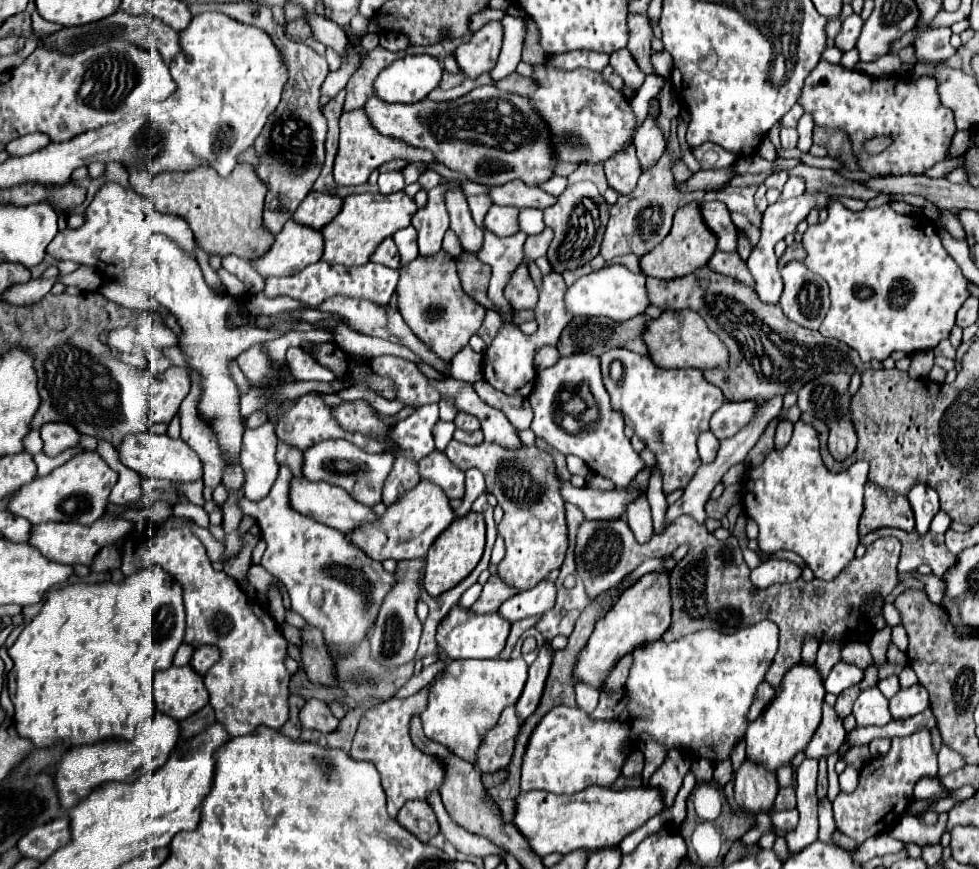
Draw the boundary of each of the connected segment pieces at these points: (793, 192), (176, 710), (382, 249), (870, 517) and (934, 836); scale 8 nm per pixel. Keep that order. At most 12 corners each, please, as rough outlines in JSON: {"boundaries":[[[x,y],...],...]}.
{"boundaries":[[[789,177],[781,199],[805,193],[805,183],[799,177]],[[189,665],[157,671],[156,710],[185,719],[209,703]],[[393,237],[377,247],[371,261],[399,267],[399,253]],[[865,483],[859,535],[879,527],[915,531],[907,497]],[[906,813],[888,833],[917,845],[939,843],[948,813],[940,813],[935,827],[923,828]]]}

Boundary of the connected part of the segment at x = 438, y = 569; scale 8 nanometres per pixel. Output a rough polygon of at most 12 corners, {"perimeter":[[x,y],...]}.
{"perimeter":[[483,513],[457,517],[425,557],[425,589],[465,579],[485,547]]}

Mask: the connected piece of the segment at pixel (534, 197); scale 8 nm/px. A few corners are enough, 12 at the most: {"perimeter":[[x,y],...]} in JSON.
{"perimeter":[[525,183],[491,187],[495,205],[545,209],[555,197]]}

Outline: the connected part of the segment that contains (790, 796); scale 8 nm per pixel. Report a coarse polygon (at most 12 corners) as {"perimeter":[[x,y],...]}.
{"perimeter":[[795,789],[777,793],[773,811],[795,809]]}

